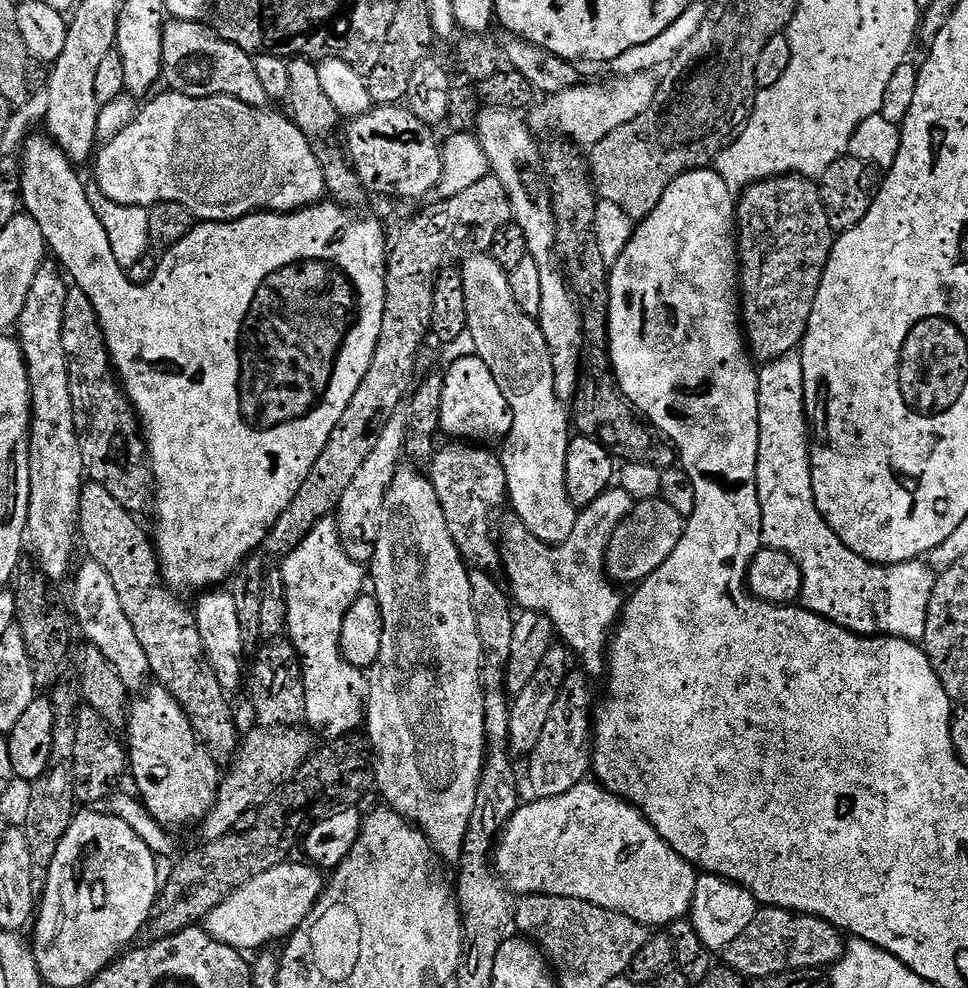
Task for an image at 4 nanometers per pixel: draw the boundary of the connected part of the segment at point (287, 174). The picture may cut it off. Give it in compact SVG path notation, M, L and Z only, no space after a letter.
M171 90L165 93L165 96L153 95L147 101L149 104L145 108L143 105L137 111L135 120L129 122L126 130L119 132L99 149L94 162L94 165L96 164L95 183L98 188L102 189L104 196L110 198L111 201L118 202L124 207L140 207L145 210L158 203L176 202L186 206L197 221L223 222L240 220L243 216L252 215L253 212L294 212L317 203L325 195L323 170L315 156L313 141L305 137L302 130L287 115L278 116L272 111L246 106L246 102L242 102L237 96L207 96L196 100L193 96L182 96Z

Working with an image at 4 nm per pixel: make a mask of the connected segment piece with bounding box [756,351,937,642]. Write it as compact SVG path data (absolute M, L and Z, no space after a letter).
M799 351L787 352L782 358L767 361L759 369L760 385L758 386L758 414L760 415L760 441L758 442L758 466L756 467L756 485L758 486L758 498L760 499L760 509L762 510L762 540L767 547L784 552L800 567L800 573L804 579L804 589L801 590L799 599L803 607L809 612L824 616L828 620L833 620L838 626L842 626L847 632L855 632L857 636L897 636L903 640L913 642L923 641L926 634L926 618L928 617L928 607L932 591L936 585L937 573L928 567L923 559L907 560L901 564L871 564L866 558L854 554L830 530L830 526L822 518L822 514L816 505L814 490L812 489L812 458L810 455L810 425L808 415L804 413L804 375L802 374L802 358Z

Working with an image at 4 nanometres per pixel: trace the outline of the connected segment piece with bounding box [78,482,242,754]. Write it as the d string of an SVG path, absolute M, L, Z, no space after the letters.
M85 483L80 495L78 529L82 548L92 555L89 557L95 564L110 574L110 582L114 582L114 590L118 590L118 602L122 602L122 610L126 618L130 618L130 626L134 626L134 635L138 637L142 650L146 650L150 673L154 680L156 676L155 683L168 691L178 706L182 706L201 744L211 746L217 753L235 753L241 743L242 732L236 729L236 720L224 693L227 692L225 685L218 682L218 674L214 674L212 663L208 661L208 649L202 646L195 611L187 608L166 583L153 537L149 533L147 536L136 520L139 519L126 511L106 486Z

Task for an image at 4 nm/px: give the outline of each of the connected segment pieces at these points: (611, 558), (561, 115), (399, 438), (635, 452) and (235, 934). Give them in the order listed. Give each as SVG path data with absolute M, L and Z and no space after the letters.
M657 498L639 501L610 540L605 560L609 579L620 586L636 586L647 576L654 574L654 570L658 570L658 566L662 566L662 562L666 562L670 554L674 554L674 546L682 542L685 523L686 518L678 514L674 506L670 506L665 500Z
M640 74L644 76L628 76L625 80L616 80L613 84L584 84L581 83L575 88L567 88L565 92L560 92L556 96L556 124L560 124L561 137L571 140L576 146L591 146L602 142L602 138L606 138L606 134L610 134L614 130L618 130L618 126L626 126L626 122L634 122L634 118L638 118L638 114L646 112L651 106L653 100L656 99L658 91L657 81L651 80L651 75Z
M396 427L385 428L384 433L378 438L378 446L374 446L374 450L370 450L370 458L362 462L358 475L355 476L354 482L350 482L346 494L342 494L342 502L334 513L336 528L340 531L340 541L346 554L354 563L361 566L371 565L376 553L376 543L386 514L386 494L401 467L400 455L403 457L406 452L405 429Z
M608 324L600 326L600 338L590 336L590 332L584 332L584 342L586 347L582 359L588 366L580 366L580 383L576 386L574 397L575 431L581 436L597 440L619 459L621 456L621 461L649 464L661 470L673 467L678 460L675 444L668 439L666 433L653 431L641 419L630 401L624 397L620 385L616 383L616 371L612 368L612 358L608 350Z
M307 862L292 863L274 866L274 870L258 874L258 878L234 890L234 894L230 894L230 898L226 898L208 916L206 931L218 942L245 954L255 953L271 945L268 944L271 940L283 941L291 936L317 911L318 901L326 892L325 877L323 880L320 877L323 875L313 865Z

